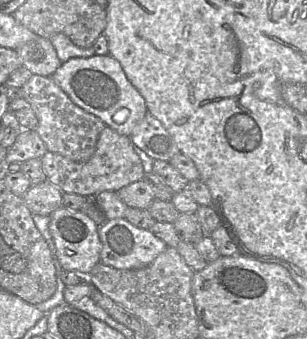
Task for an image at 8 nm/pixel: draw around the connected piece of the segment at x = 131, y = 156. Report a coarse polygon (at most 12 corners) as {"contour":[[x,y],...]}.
{"contour":[[109,126],[89,160],[48,151],[46,180],[94,198],[141,180],[130,137]]}

